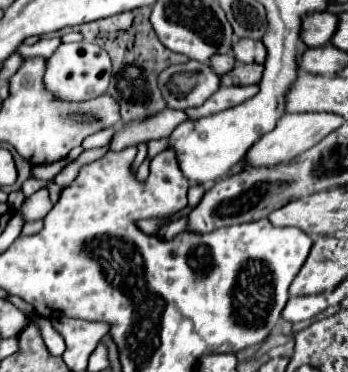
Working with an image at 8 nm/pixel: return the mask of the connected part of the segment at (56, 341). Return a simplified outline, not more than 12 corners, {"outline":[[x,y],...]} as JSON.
{"outline":[[36,318],[42,340],[52,356],[62,356],[64,338],[50,320]]}

